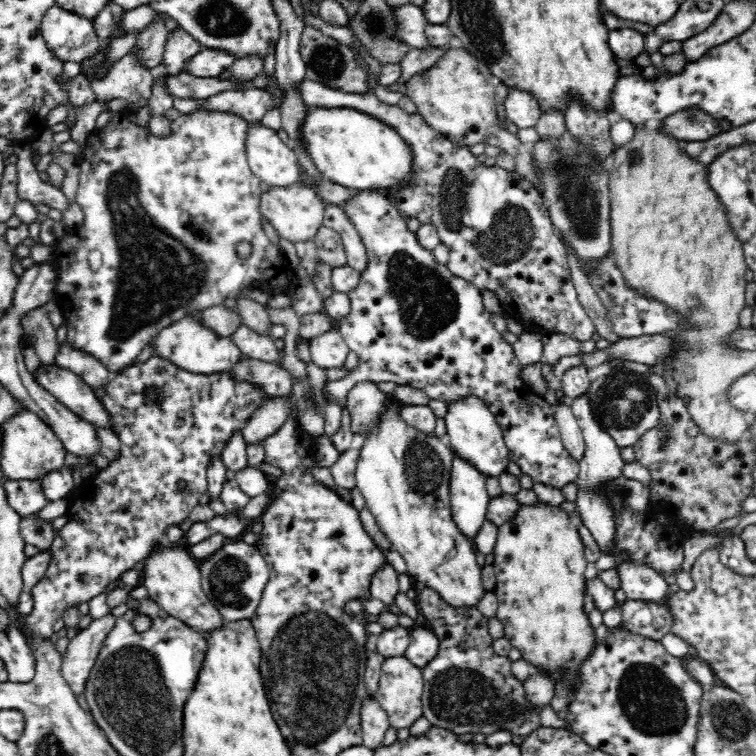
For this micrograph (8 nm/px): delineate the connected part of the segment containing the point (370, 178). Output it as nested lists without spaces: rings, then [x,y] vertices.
[[[310,108],[300,134],[310,159],[325,180],[349,189],[374,189],[389,195],[407,181],[412,170],[412,151],[391,126],[353,108]]]

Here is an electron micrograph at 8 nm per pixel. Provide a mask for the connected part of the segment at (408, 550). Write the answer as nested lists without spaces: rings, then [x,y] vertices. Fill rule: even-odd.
[[[389,400],[386,404],[386,412],[378,418],[378,422],[374,424],[374,428],[362,436],[362,448],[358,452],[358,462],[356,462],[355,479],[356,487],[364,499],[366,499],[366,508],[370,510],[372,515],[376,518],[378,527],[382,530],[382,533],[386,535],[387,539],[392,543],[391,549],[398,551],[400,555],[406,561],[408,567],[407,573],[412,577],[415,586],[428,587],[435,590],[448,604],[451,604],[454,608],[472,608],[472,606],[478,606],[478,602],[482,600],[485,589],[482,587],[480,580],[481,568],[476,561],[476,549],[473,546],[472,541],[468,540],[467,536],[462,531],[458,530],[454,523],[451,510],[451,497],[450,497],[450,477],[452,468],[452,459],[454,454],[452,448],[444,445],[442,441],[432,432],[432,434],[424,434],[411,426],[406,424],[405,420],[400,418],[399,412],[395,414],[388,413]]]

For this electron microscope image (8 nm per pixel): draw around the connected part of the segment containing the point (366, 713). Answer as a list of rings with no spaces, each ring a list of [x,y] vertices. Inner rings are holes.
[[[366,696],[360,709],[361,731],[363,734],[362,745],[376,750],[382,740],[384,734],[390,727],[387,712],[378,704],[374,698]]]

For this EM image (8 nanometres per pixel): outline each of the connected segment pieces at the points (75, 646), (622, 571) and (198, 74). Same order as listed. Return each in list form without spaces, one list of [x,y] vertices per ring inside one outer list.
[[[110,612],[104,618],[92,620],[86,629],[79,630],[76,637],[70,640],[63,655],[61,674],[76,696],[83,694],[100,647],[115,625],[117,616]]]
[[[621,562],[614,570],[620,575],[620,588],[628,599],[647,600],[664,605],[668,599],[668,583],[661,574],[646,565]]]
[[[202,48],[199,54],[186,60],[185,74],[195,78],[214,78],[225,72],[236,62],[236,56],[230,52]]]

